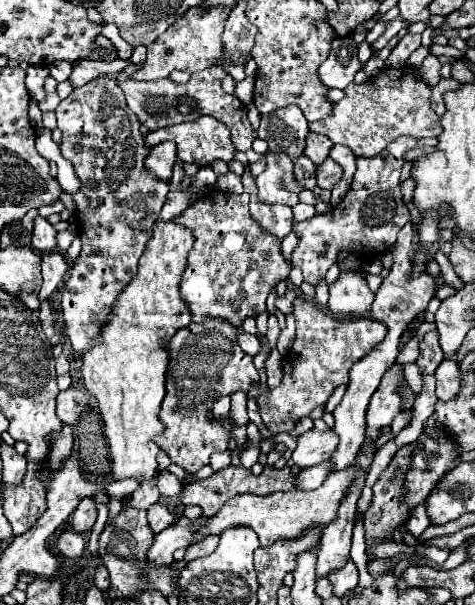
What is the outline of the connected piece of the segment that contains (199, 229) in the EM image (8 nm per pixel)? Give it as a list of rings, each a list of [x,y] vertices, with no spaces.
[[[213,191],[197,199],[191,207],[187,207],[179,217],[173,219],[175,223],[191,229],[195,237],[195,245],[187,257],[187,269],[181,277],[181,299],[191,311],[191,319],[195,323],[203,321],[203,317],[223,317],[231,325],[241,327],[245,317],[257,317],[265,311],[265,299],[271,289],[281,281],[287,279],[291,263],[287,263],[281,255],[281,241],[273,235],[263,235],[257,223],[249,215],[249,195],[233,195],[223,191]]]

